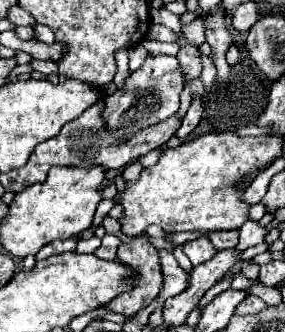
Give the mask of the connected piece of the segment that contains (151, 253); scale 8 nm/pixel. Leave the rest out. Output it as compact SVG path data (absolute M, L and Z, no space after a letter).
M134 238L132 242L118 246L116 260L136 270L136 276L128 278L128 284L132 286L128 292L116 296L102 308L118 314L136 314L140 308L148 306L162 288L158 250L146 238Z

